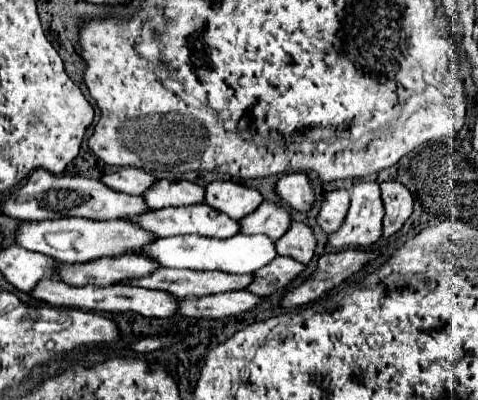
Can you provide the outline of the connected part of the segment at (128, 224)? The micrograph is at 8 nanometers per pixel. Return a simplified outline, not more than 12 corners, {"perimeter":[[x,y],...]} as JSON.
{"perimeter":[[26,221],[18,245],[62,263],[142,251],[132,221]]}

